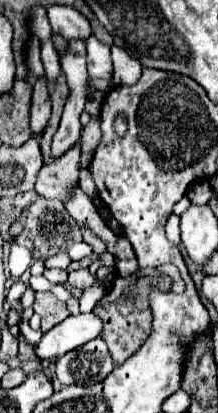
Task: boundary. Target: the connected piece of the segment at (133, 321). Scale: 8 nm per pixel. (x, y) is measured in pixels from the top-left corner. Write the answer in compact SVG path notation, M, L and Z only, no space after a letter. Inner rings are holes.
M144 277L144 279L138 281L138 287L136 287L134 295L120 295L114 303L106 303L102 307L92 309L92 313L98 315L104 323L104 329L102 329L100 337L108 343L114 365L122 365L130 355L134 355L152 331L152 309L150 309L150 301L148 301L148 293L150 293L152 285L158 287L152 281L152 277Z

